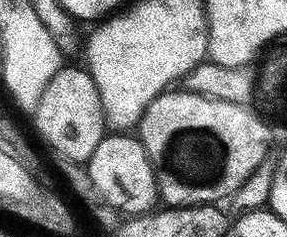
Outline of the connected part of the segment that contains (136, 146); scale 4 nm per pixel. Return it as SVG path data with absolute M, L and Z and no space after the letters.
M107 133L103 135L100 145L96 145L92 157L86 160L85 169L96 185L105 206L133 217L149 212L158 199L158 186L154 180L154 170L144 153L144 145L134 133Z

